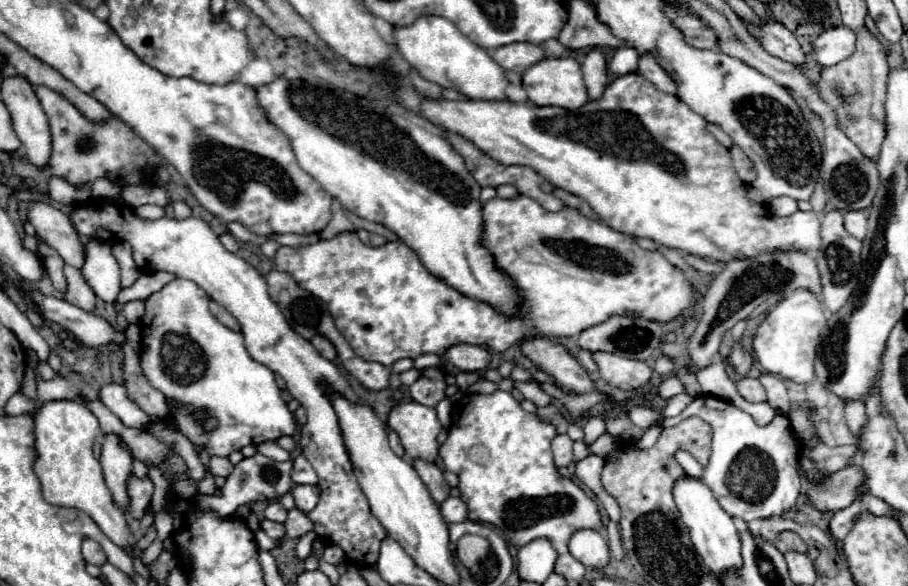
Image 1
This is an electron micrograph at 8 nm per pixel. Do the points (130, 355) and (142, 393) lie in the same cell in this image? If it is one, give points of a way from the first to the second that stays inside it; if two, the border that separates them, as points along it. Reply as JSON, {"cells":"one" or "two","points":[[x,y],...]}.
{"cells":"one","points":[[128,375]]}

